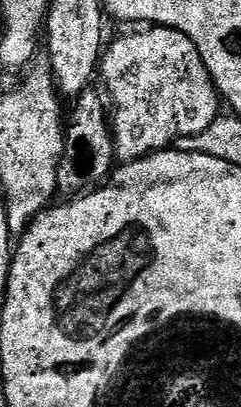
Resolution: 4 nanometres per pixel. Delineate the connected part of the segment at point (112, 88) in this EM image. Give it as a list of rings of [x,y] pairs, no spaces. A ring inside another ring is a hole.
[[[151,26],[143,35],[126,35],[105,48],[100,59],[100,79],[106,82],[105,94],[112,108],[114,154],[122,163],[173,148],[179,139],[204,133],[220,114],[220,96],[210,78],[196,44],[175,27]]]

